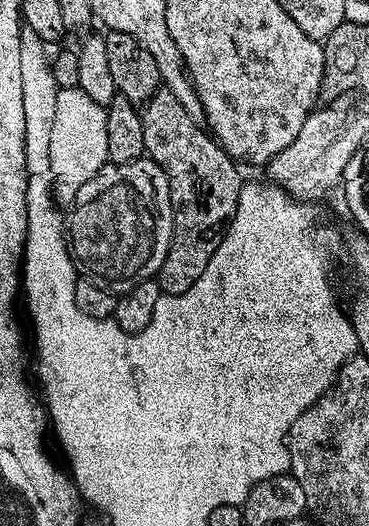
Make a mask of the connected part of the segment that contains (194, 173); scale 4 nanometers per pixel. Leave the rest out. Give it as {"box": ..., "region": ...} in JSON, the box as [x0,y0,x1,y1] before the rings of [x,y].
{"box":[140,89,243,295],"region":[[[158,89],[140,108],[145,155],[163,169],[171,193],[173,240],[156,280],[167,295],[187,293],[187,289],[207,269],[207,261],[221,243],[221,236],[233,219],[243,186],[243,178],[233,164],[234,156],[204,131],[198,120],[183,109],[175,93]]]}

